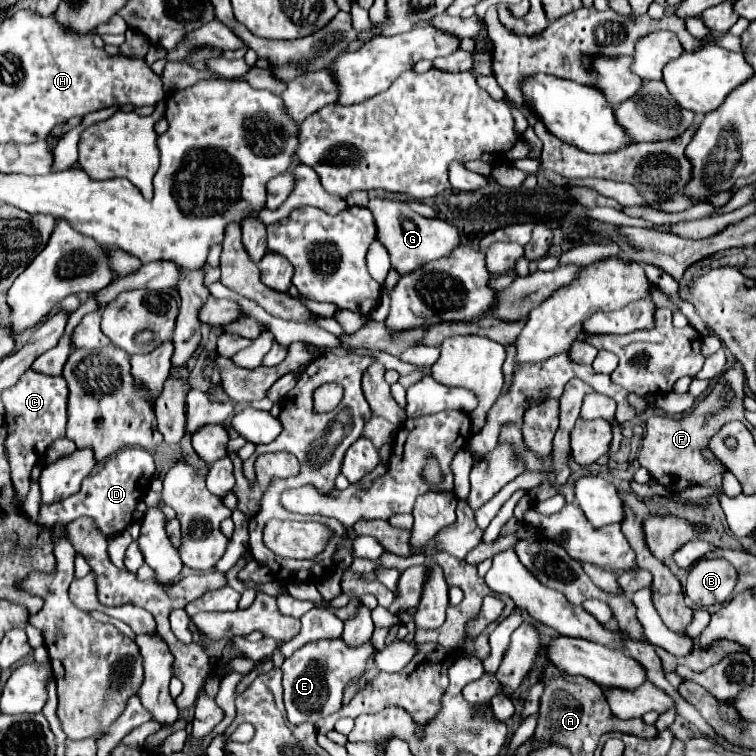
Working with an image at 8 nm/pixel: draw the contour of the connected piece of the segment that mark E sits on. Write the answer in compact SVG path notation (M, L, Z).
M342 637L310 641L300 647L292 657L286 657L282 663L284 673L284 705L288 721L292 725L316 723L322 717L336 713L342 707L342 693L348 681L360 677L366 669L366 663L374 657L372 641L366 641L358 647L344 643Z

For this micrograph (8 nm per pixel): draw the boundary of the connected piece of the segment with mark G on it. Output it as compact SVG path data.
M374 197L374 199L370 199L368 209L372 211L372 215L376 219L378 237L382 237L382 243L386 245L386 249L390 253L392 269L398 275L408 275L408 273L420 269L422 265L426 265L428 261L448 257L462 243L460 233L454 225L450 225L448 221L444 221L440 217L422 217L422 215L414 213L412 209L408 209L402 201L388 201L382 197Z

